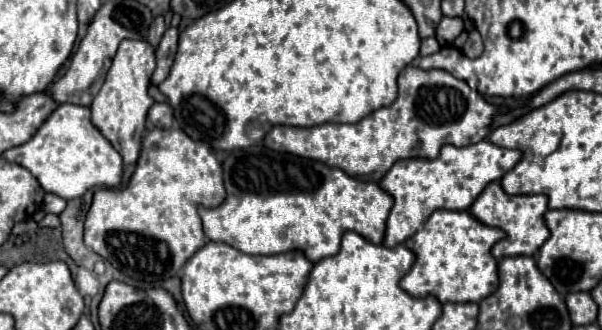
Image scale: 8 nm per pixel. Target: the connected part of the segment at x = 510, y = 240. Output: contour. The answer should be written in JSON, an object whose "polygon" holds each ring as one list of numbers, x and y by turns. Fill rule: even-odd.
{"polygon":[[491,182,481,194,479,198,473,202,473,206,469,208,469,212,483,224,487,226,497,226,507,234,505,242,497,242,491,250,491,254,501,260,505,256,533,256,539,246,549,238,549,230,543,222,543,214,547,210,547,196,543,194,531,194,531,196,509,196,503,192,503,188,499,186,499,182]]}

